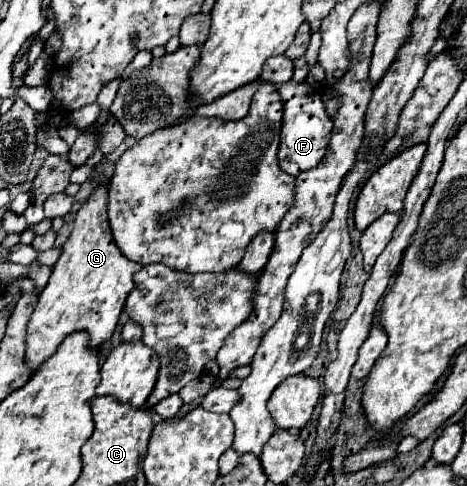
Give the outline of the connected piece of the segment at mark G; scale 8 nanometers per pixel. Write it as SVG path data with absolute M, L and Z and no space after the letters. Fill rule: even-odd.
M100 184L78 210L74 230L52 268L48 286L40 294L36 310L28 322L26 364L30 368L30 374L34 374L34 370L42 366L42 362L46 362L46 358L50 358L54 350L58 350L60 342L72 332L88 332L88 346L96 350L106 340L110 340L116 330L124 302L134 288L134 274L140 272L142 266L138 262L130 262L118 250L108 226L106 200L108 186Z

